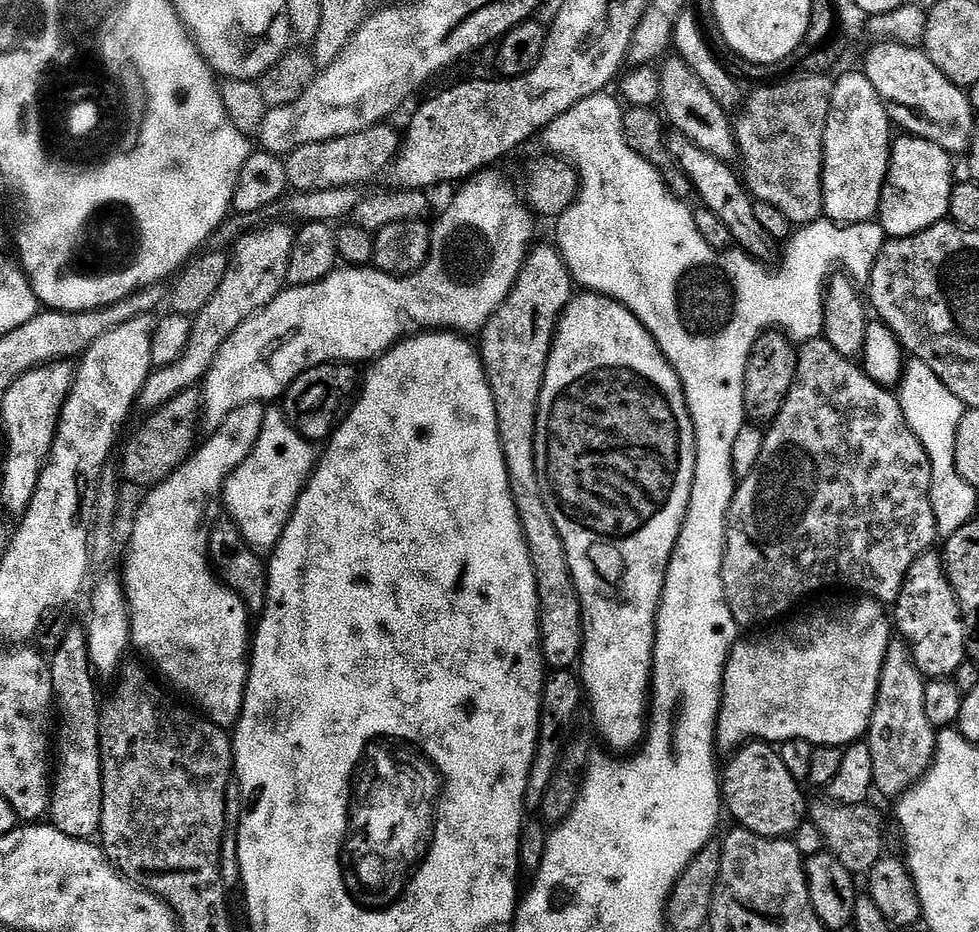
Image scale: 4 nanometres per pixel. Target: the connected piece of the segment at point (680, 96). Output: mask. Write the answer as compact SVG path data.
M669 55L664 62L665 64L659 65L658 68L660 75L659 103L664 104L662 112L667 123L675 131L690 138L690 142L702 146L702 150L714 154L722 161L731 161L737 155L737 151L734 126L730 121L729 113L717 102L714 94L710 94L710 90L706 90L702 78L698 78L698 74L694 74L691 66L686 61L681 60L679 55Z

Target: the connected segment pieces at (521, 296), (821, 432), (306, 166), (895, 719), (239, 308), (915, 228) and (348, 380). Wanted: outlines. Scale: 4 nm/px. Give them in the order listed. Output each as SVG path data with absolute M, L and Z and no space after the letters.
M551 243L538 244L525 256L511 294L484 325L478 351L484 361L488 384L492 387L508 481L536 571L540 595L540 649L549 669L572 670L577 667L584 650L584 614L580 595L572 581L566 546L558 534L558 526L554 526L554 518L550 518L542 494L536 465L536 419L540 413L540 395L544 389L552 342L560 318L573 300L574 281L559 247Z
M810 340L799 349L796 357L796 377L782 410L764 432L764 445L758 458L758 466L754 466L754 470L745 480L739 481L728 511L728 545L724 548L724 593L730 606L730 614L741 629L768 624L771 620L786 615L795 604L802 603L804 596L812 596L823 588L849 588L852 592L861 592L861 597L871 598L885 606L895 605L910 566L914 566L916 559L935 545L932 543L938 540L938 533L930 502L930 458L922 442L918 442L914 430L910 430L904 417L905 408L893 393L891 396L888 392L891 391L885 385L874 383L863 367L838 354L838 350L834 350L828 340Z
M391 123L375 124L364 132L339 136L310 146L298 146L284 160L286 178L292 192L321 192L334 188L351 189L352 184L368 184L375 176L391 169L401 147L402 136L391 128Z
M903 638L889 640L876 695L876 709L872 711L866 733L870 755L874 758L874 788L884 796L903 796L916 781L924 779L936 754L938 732L926 716L925 683L926 678L912 657L908 641Z
M272 224L269 228L260 228L257 232L252 232L249 236L241 238L240 245L236 248L236 256L234 252L234 259L231 261L218 294L212 299L210 306L206 306L206 310L202 310L199 316L195 317L192 339L189 340L184 355L172 367L156 368L153 371L146 382L146 386L140 392L139 403L141 405L145 404L148 410L155 410L162 407L166 402L170 402L178 393L185 392L188 388L196 388L207 376L218 350L222 350L222 346L235 334L238 326L242 326L242 322L246 322L256 313L261 312L275 296L284 291L288 284L290 254L296 241L296 232L294 228L291 228L293 225L288 224Z
M904 134L893 143L888 158L888 173L880 195L878 223L885 237L917 236L930 226L941 223L948 216L952 180L953 157L934 142L920 136Z
M351 363L323 364L306 370L289 386L282 397L282 408L288 423L308 440L313 442L327 441L332 433L340 427L352 405L358 399L358 376Z

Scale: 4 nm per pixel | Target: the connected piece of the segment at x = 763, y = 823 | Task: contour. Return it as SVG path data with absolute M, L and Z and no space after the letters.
M749 742L731 757L728 769L722 772L722 804L730 815L736 819L739 827L750 830L759 836L769 838L788 838L800 829L806 820L806 804L804 808L804 792L801 781L795 780L786 770L779 751L768 742Z

